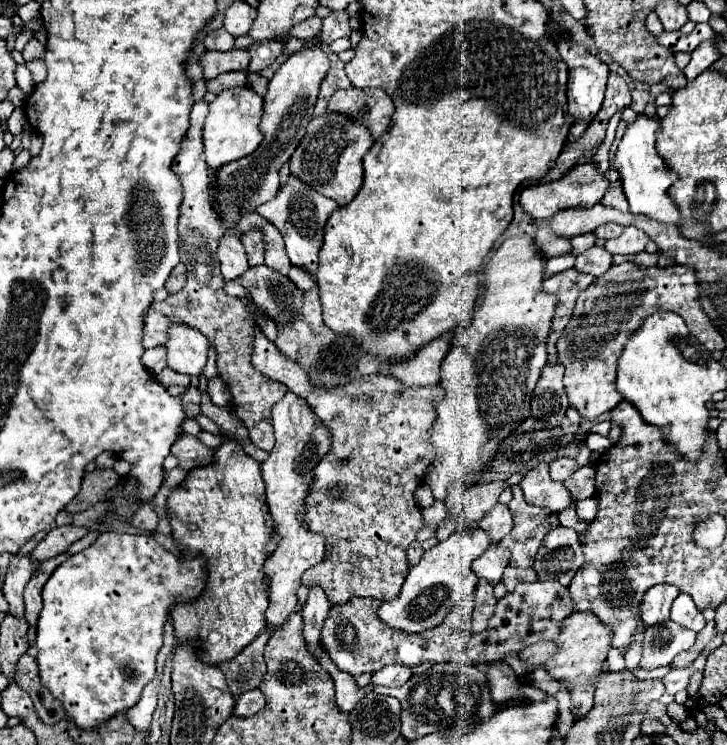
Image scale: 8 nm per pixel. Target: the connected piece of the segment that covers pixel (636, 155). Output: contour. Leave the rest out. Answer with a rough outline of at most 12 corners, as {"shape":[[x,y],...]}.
{"shape":[[638,116],[618,144],[616,168],[632,214],[668,226],[680,212],[678,178],[656,152],[660,120]]}

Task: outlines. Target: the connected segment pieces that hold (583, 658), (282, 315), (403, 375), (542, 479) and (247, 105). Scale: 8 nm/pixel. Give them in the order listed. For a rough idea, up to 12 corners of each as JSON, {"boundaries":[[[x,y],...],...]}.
{"boundaries":[[[572,612],[544,666],[570,682],[576,716],[592,708],[612,628]],[[272,268],[240,280],[274,322],[300,310],[304,292]],[[438,336],[412,360],[390,364],[390,374],[410,388],[440,384],[450,340]],[[546,462],[520,480],[528,504],[562,512],[572,504]],[[230,88],[210,104],[210,170],[252,154],[262,96]]]}

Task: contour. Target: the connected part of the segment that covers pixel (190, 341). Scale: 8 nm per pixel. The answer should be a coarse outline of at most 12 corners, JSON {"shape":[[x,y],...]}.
{"shape":[[188,326],[168,332],[168,366],[200,376],[210,342]]}

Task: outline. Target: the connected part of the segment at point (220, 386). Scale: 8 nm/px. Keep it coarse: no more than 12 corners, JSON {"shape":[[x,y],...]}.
{"shape":[[220,378],[208,380],[208,394],[216,406],[228,406],[232,398]]}

